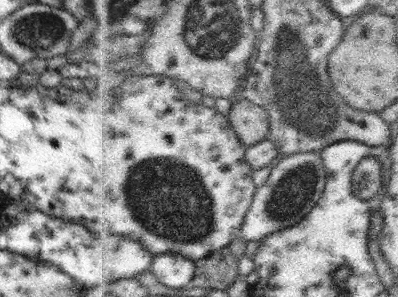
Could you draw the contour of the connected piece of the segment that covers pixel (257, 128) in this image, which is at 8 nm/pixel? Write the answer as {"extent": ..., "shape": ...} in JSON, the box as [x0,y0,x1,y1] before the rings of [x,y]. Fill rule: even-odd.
{"extent":[230,96,271,147],"shape":[[[243,96],[233,104],[230,117],[248,147],[265,141],[271,134],[269,111],[247,97]]]}

